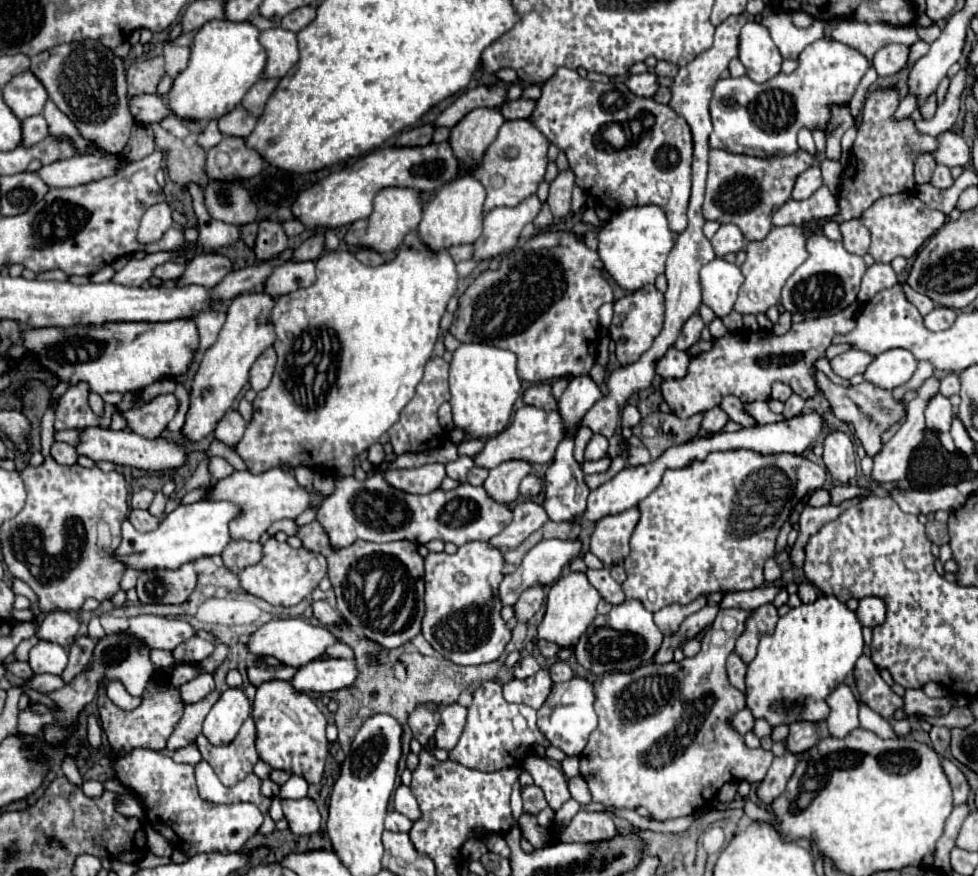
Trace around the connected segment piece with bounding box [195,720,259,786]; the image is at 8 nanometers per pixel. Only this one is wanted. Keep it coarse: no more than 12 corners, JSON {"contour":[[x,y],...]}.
{"contour":[[243,724],[237,738],[211,746],[197,736],[205,762],[225,786],[253,772],[255,724]]}

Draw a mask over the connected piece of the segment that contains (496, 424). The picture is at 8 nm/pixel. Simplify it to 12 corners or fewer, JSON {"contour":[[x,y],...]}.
{"contour":[[461,344],[453,422],[473,438],[509,424],[521,394],[509,350]]}

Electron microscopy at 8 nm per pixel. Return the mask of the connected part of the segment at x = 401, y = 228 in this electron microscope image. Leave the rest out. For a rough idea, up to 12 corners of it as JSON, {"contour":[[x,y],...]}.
{"contour":[[383,188],[373,214],[351,224],[345,242],[393,252],[417,230],[421,198]]}

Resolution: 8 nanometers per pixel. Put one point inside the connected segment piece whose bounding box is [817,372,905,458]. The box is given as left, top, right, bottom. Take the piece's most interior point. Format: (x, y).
(872, 411)

